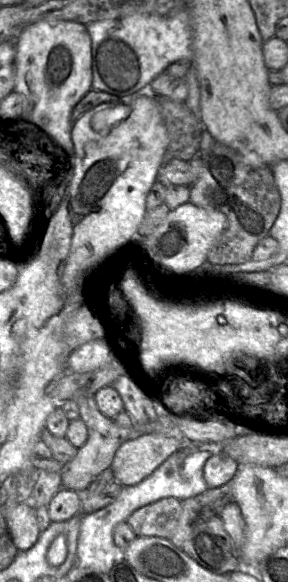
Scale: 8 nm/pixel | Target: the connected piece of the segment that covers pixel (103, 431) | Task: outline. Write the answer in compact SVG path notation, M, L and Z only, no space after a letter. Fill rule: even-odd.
M81 395L74 399L79 406L80 418L87 426L88 438L85 444L78 448L74 459L63 465L61 479L64 488L79 493L87 489L100 473L111 467L115 454L123 443L142 434L134 426L121 427L115 423L114 419L104 415L99 410L94 395Z

